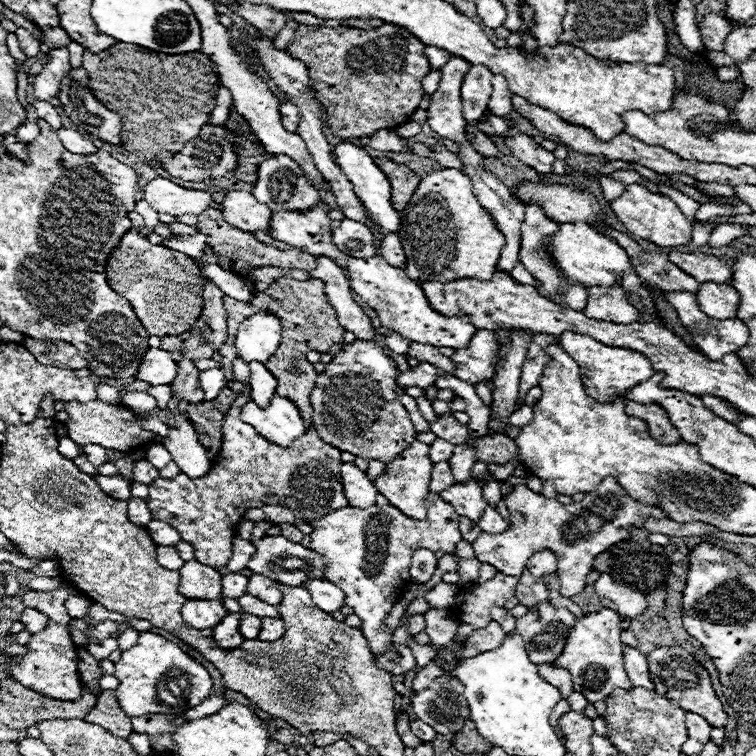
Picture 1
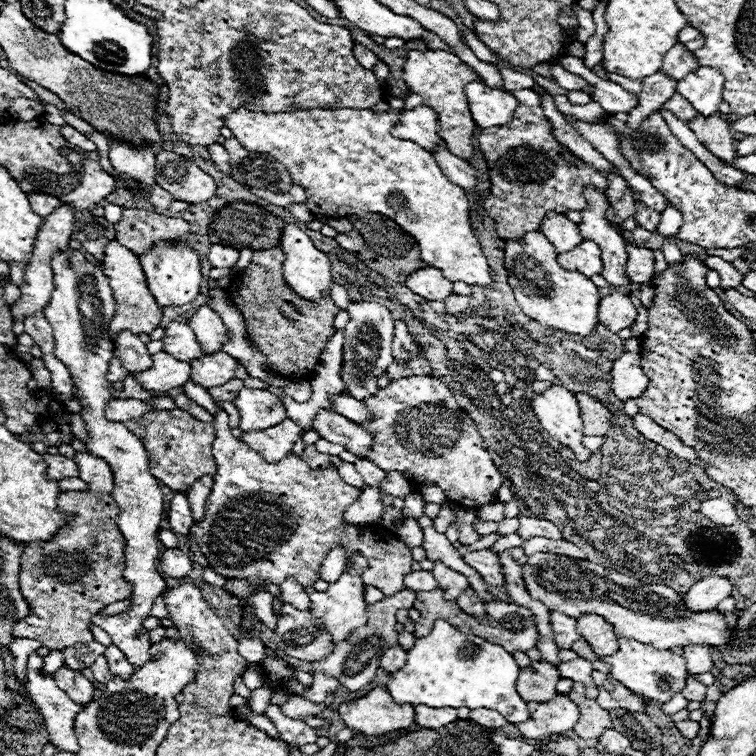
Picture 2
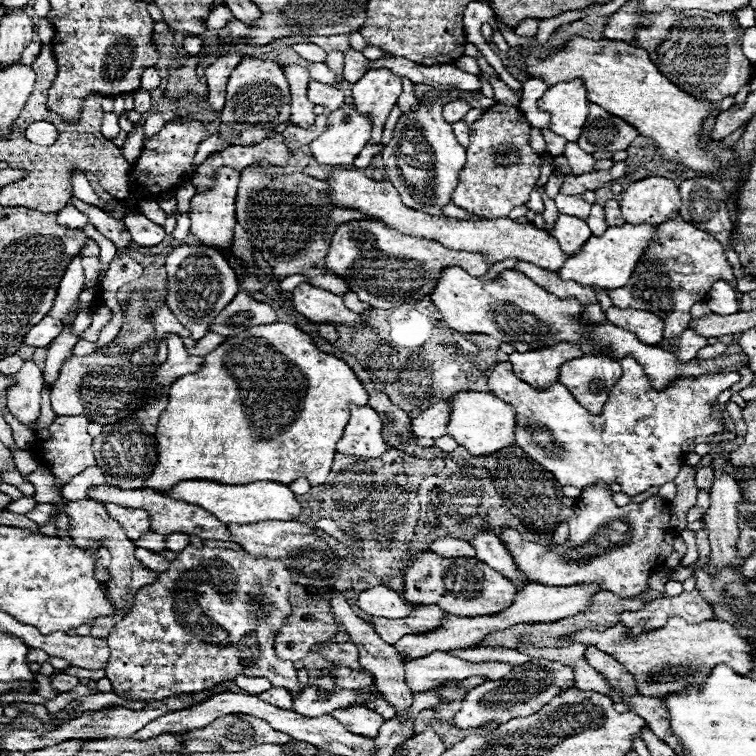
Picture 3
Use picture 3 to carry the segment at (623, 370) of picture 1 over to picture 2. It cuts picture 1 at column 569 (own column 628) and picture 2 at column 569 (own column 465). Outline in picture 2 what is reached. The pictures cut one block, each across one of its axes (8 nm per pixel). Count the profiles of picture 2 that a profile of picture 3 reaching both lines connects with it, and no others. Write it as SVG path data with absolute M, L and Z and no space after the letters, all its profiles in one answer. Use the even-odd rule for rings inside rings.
M526 232L522 240L506 240L506 248L504 248L504 264L508 270L508 282L514 290L516 302L522 308L522 312L526 316L530 316L536 322L548 324L552 328L570 332L570 334L580 334L580 336L588 336L594 330L594 324L598 322L598 288L580 272L574 270L564 270L558 262L556 262L556 250L554 246L546 240L546 236L542 232Z

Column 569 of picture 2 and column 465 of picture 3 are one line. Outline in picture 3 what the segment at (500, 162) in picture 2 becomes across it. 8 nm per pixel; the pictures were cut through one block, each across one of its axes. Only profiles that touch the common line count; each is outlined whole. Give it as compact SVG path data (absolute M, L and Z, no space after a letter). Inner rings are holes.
M496 104L470 126L470 146L466 164L458 172L458 186L452 190L452 202L476 216L506 218L512 208L524 206L540 178L542 158L528 144L530 124L516 106Z

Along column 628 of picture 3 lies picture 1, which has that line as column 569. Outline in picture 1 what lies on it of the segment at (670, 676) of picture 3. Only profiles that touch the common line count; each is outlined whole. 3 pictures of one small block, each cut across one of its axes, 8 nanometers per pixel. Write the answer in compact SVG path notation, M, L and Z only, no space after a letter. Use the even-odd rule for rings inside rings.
M604 608L594 614L586 614L576 618L574 628L566 640L562 654L552 662L558 668L566 668L572 674L574 690L582 692L590 704L604 700L618 688L630 688L628 674L624 670L624 654L622 654L622 640L620 640L620 614L610 608Z

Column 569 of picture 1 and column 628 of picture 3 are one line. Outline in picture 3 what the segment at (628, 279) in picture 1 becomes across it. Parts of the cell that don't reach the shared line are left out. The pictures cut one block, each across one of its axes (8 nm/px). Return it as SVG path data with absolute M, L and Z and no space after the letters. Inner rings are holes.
M650 224L610 226L602 236L590 236L578 254L568 256L562 268L558 270L558 276L562 280L576 280L584 286L598 286L606 290L622 288L628 282L632 270L636 268L642 250L646 248L646 244L650 244L652 238L654 238L654 226Z

